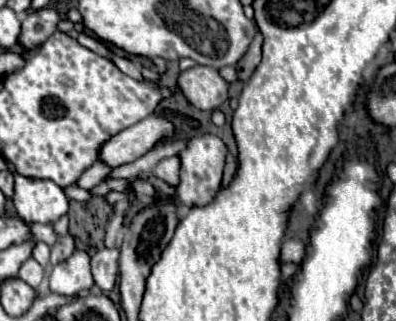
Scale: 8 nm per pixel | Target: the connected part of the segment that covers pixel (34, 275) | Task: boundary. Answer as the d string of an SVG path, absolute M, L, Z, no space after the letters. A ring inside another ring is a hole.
M34 258L26 260L26 262L22 264L20 272L18 272L18 278L22 278L24 282L28 282L34 290L40 286L40 282L42 282L42 278L44 278L44 276L46 276L44 266L40 266Z

